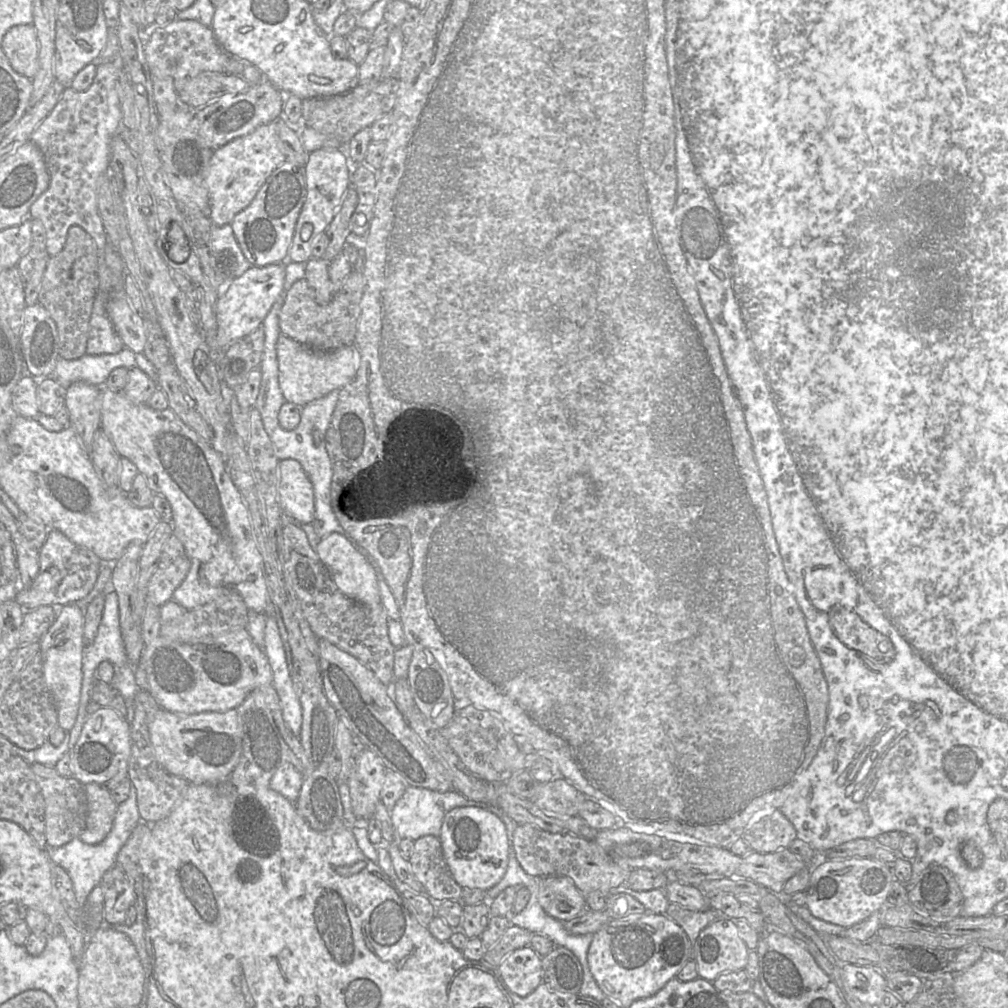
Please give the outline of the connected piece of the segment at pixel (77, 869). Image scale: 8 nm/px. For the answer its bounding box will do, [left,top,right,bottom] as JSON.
[45,785,142,904]

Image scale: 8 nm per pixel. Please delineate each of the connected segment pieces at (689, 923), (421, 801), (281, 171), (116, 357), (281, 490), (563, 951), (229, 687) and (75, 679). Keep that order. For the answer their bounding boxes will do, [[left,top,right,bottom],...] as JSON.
[[665,903,723,944],[390,786,519,843],[230,160,306,266],[53,348,136,389],[278,461,315,523],[542,945,583,994],[141,628,273,715],[39,604,86,732]]

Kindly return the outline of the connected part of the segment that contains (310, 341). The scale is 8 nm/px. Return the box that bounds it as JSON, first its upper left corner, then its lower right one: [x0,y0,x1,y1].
[279,272,364,352]

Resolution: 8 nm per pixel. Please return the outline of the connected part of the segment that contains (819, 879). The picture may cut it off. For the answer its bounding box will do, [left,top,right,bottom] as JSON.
[806,858,894,928]

